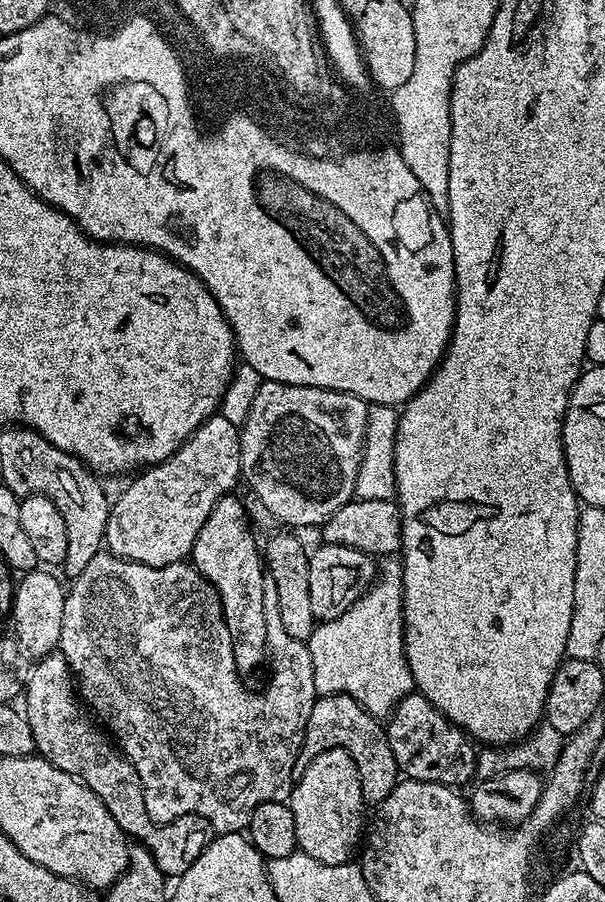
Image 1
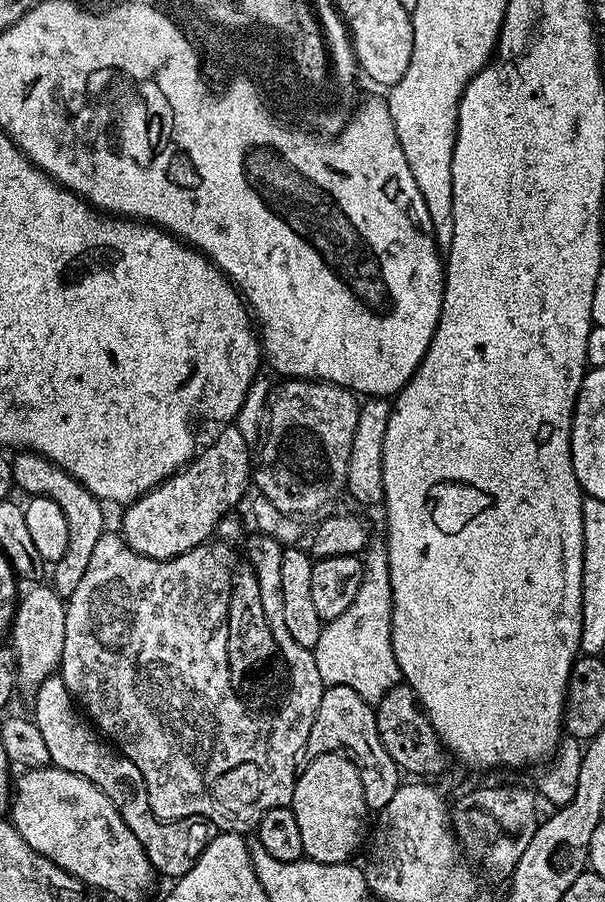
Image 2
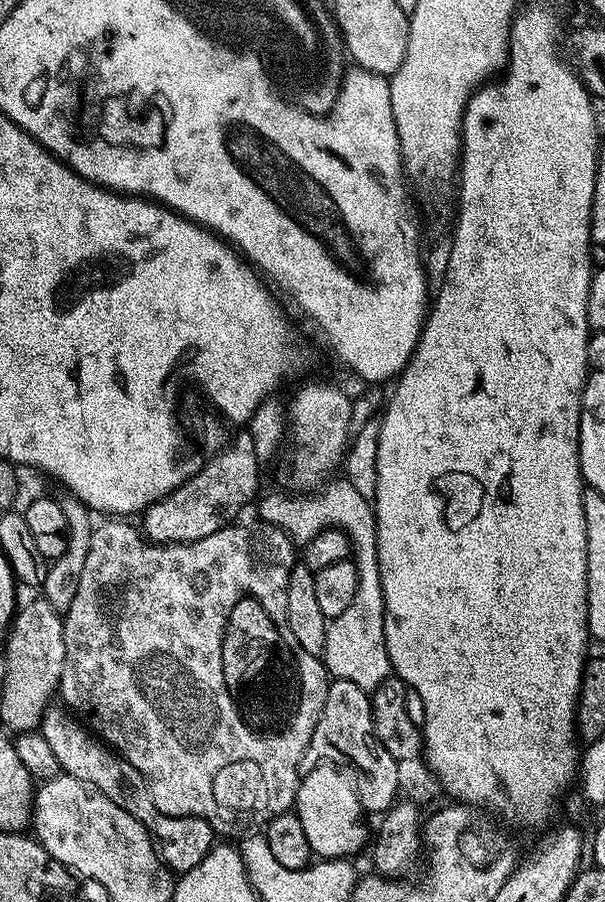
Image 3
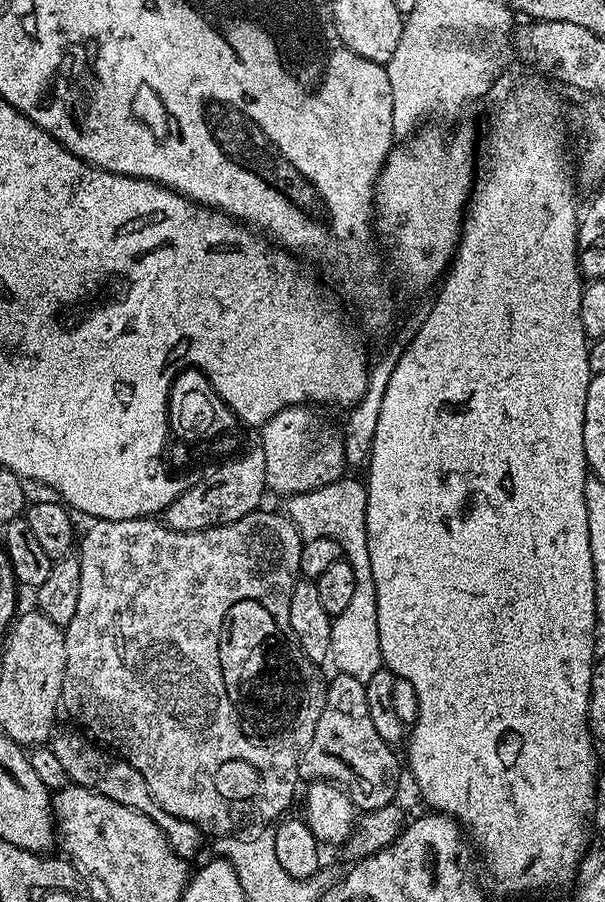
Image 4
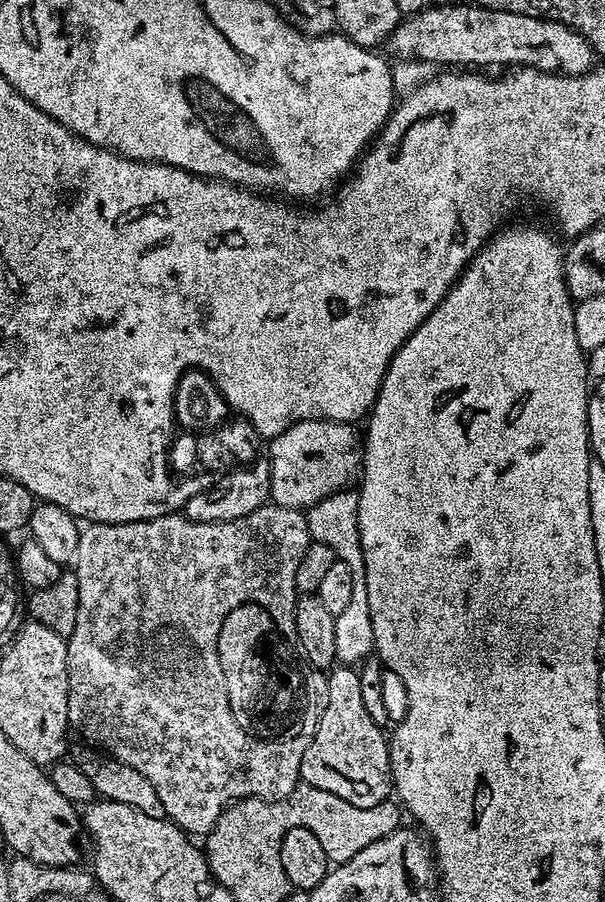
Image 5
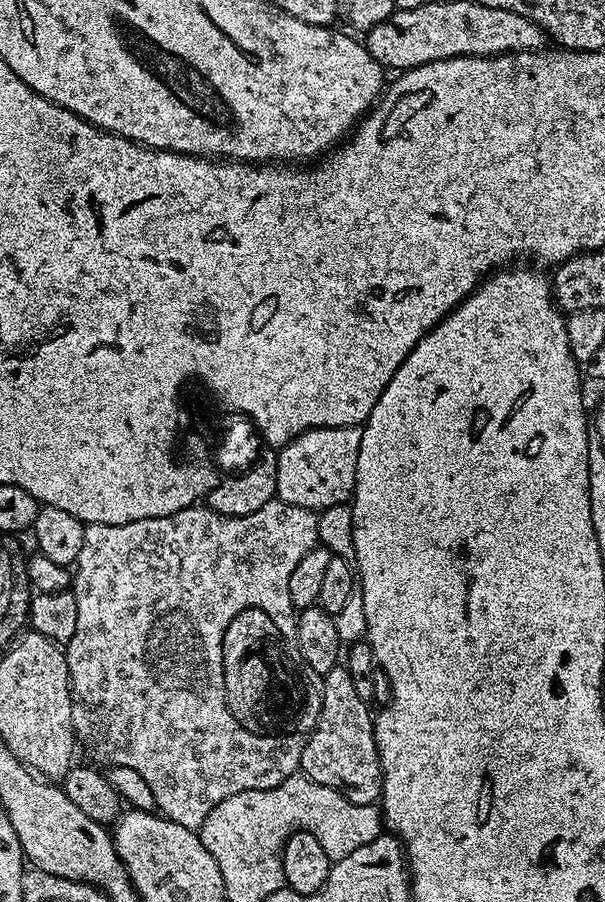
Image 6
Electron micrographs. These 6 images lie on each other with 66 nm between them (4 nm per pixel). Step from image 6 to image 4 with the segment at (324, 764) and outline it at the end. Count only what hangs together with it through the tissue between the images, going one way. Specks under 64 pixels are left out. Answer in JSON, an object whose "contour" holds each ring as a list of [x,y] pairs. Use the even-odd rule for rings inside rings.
{"contour":[[[345,672],[333,675],[333,680],[328,684],[328,693],[324,696],[324,709],[320,712],[320,717],[316,720],[316,725],[312,728],[312,737],[308,740],[308,745],[305,746],[304,752],[300,756],[300,767],[299,767],[299,779],[304,782],[313,781],[329,781],[335,785],[339,785],[340,788],[347,793],[349,799],[360,810],[371,810],[373,808],[381,808],[387,804],[393,803],[397,799],[396,787],[400,784],[400,768],[402,772],[402,764],[396,761],[393,745],[382,742],[382,738],[378,738],[377,732],[374,731],[374,721],[370,719],[370,709],[366,707],[366,690],[364,689],[365,681],[354,678],[350,674]]]}

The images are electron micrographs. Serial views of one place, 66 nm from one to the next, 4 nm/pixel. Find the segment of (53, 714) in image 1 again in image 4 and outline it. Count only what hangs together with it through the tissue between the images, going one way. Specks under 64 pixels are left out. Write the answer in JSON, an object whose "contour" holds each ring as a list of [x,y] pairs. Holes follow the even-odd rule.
{"contour":[[[76,731],[77,733],[62,732],[53,735],[50,747],[52,753],[58,758],[58,762],[62,762],[62,770],[66,770],[68,779],[73,785],[94,790],[98,794],[102,794],[122,806],[130,806],[146,818],[150,818],[164,831],[164,837],[182,859],[191,861],[192,856],[199,854],[200,847],[206,840],[205,833],[201,832],[199,826],[194,822],[186,822],[174,814],[166,814],[166,810],[162,810],[162,806],[158,806],[154,794],[150,794],[150,790],[146,786],[146,778],[142,778],[142,774],[138,774],[138,770],[134,770],[134,766],[130,766],[130,762],[126,762],[121,756],[113,754],[99,743],[93,742],[87,735],[81,734],[79,731]]]}

